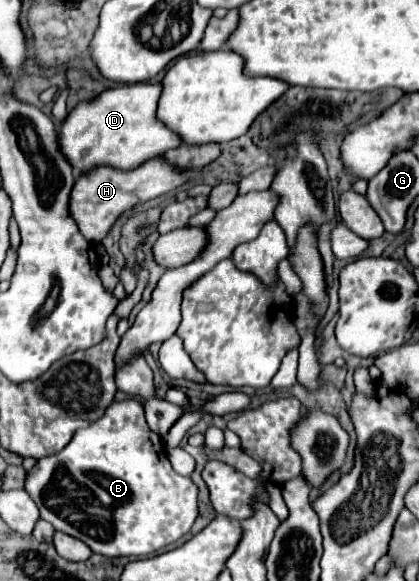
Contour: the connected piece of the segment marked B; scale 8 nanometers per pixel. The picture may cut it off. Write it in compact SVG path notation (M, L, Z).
M130 399L130 401L120 401L120 403L112 403L112 405L106 409L106 413L102 415L102 419L94 421L90 427L86 427L86 429L82 429L82 431L76 431L76 433L74 433L74 439L72 439L60 453L40 459L40 461L30 469L30 473L26 475L26 491L30 493L30 497L34 499L34 503L38 505L42 519L48 521L48 523L52 523L54 531L72 535L72 537L84 541L94 553L106 555L106 557L126 557L126 555L140 557L140 555L154 553L154 551L162 549L164 545L170 545L170 543L178 541L182 535L186 535L186 533L190 531L190 527L194 525L196 517L198 517L198 487L192 483L190 477L182 477L182 475L178 475L178 473L172 469L172 465L170 465L168 457L166 457L166 447L164 447L162 439L148 429L142 403L140 403L140 401L134 401L134 399Z

